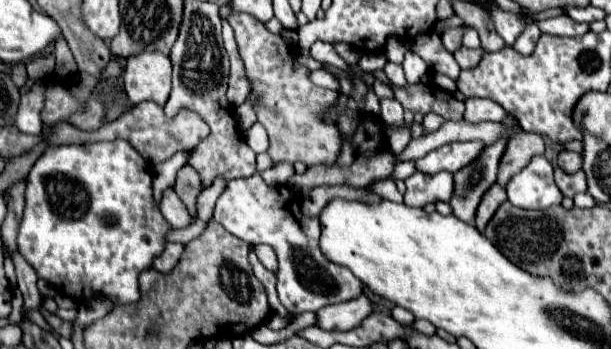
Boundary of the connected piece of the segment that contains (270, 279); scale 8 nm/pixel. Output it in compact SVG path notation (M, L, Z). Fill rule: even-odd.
M250 253L250 263L252 263L252 267L254 267L256 277L266 285L266 291L268 291L268 299L270 299L272 311L274 311L274 313L278 313L278 315L290 315L290 313L280 305L280 301L278 301L278 295L276 295L276 275L274 275L272 271L264 269L264 267L262 267L262 263L256 259L256 255L254 255L254 253Z

